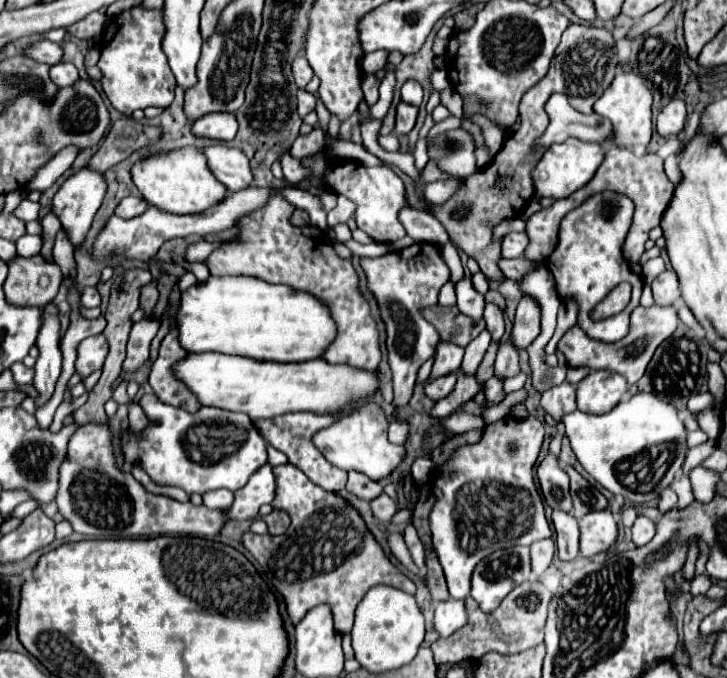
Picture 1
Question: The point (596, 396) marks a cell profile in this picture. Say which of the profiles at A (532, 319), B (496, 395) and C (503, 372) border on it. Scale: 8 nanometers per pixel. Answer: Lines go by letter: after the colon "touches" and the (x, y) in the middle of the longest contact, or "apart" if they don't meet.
A: apart
B: apart
C: apart

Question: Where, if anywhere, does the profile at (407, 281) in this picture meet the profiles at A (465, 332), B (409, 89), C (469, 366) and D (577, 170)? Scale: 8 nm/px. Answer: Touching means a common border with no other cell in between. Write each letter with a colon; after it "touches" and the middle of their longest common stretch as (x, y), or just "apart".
A: touches (428, 320)
B: apart
C: apart
D: apart

